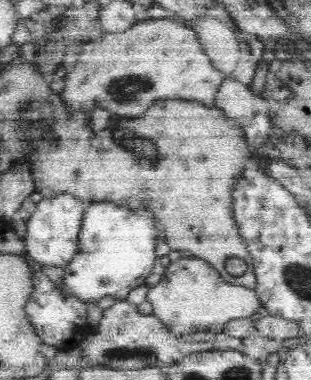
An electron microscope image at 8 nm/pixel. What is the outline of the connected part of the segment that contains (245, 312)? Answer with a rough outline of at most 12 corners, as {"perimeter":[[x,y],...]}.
{"perimeter":[[196,256],[170,261],[146,302],[168,335],[224,330],[263,306]]}

